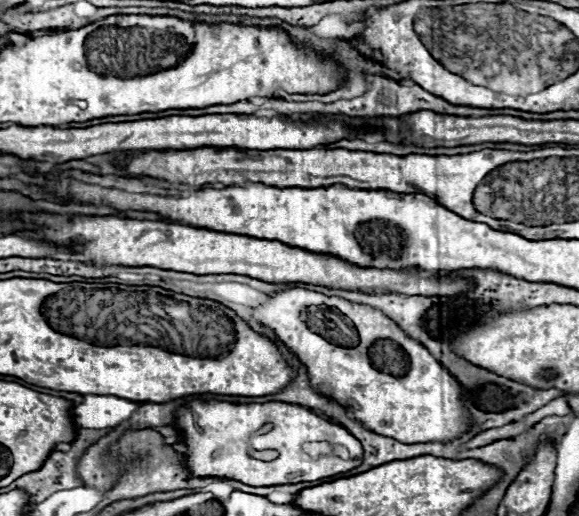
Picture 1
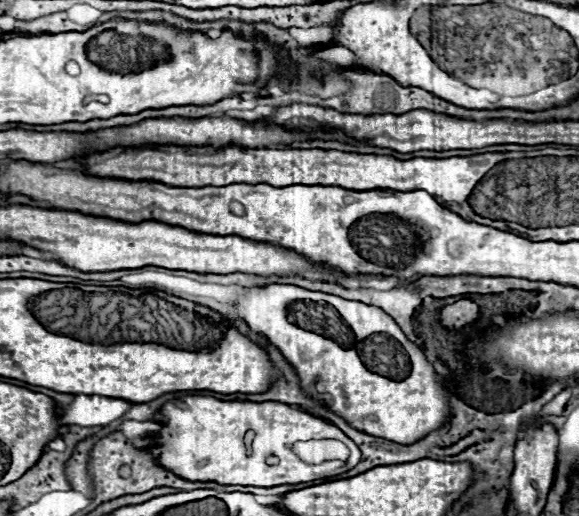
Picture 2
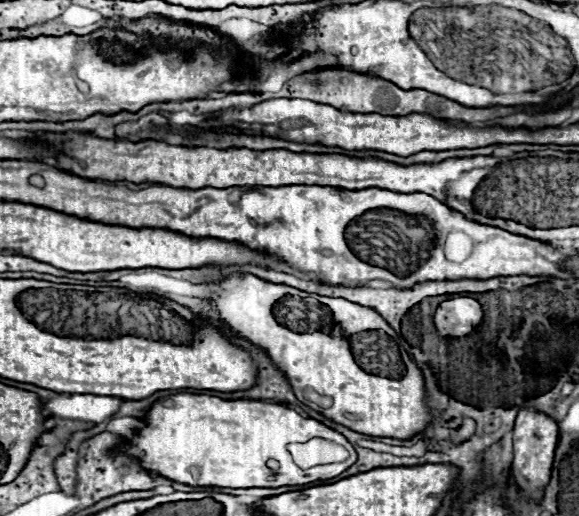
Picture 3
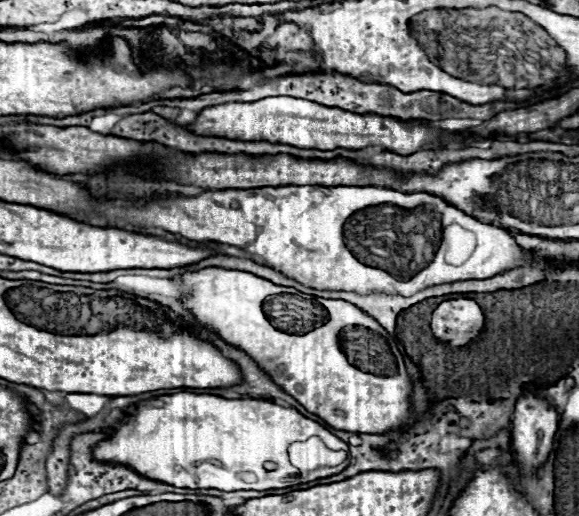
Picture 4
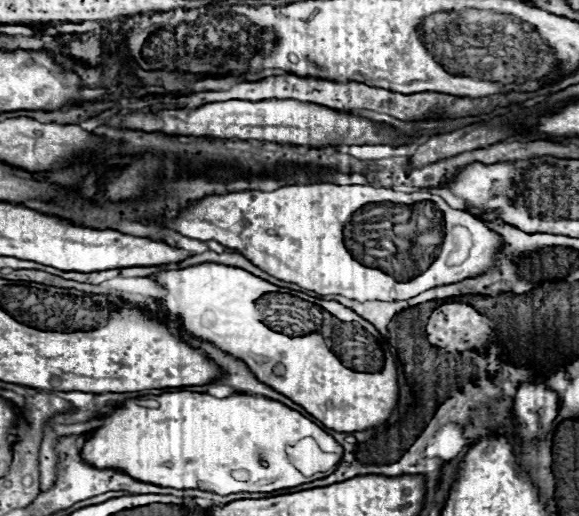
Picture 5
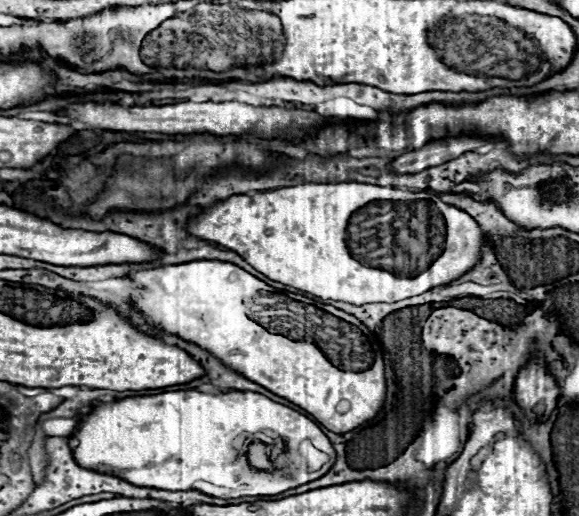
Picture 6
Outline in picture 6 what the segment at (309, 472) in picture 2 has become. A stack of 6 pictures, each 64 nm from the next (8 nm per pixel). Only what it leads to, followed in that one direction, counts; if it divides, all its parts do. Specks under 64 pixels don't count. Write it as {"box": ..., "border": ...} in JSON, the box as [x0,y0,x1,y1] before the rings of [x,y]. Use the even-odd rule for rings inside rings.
{"box":[72,390,334,498],"border":[[[176,390],[176,392],[164,392],[164,394],[156,394],[156,396],[136,396],[136,398],[122,398],[122,400],[116,400],[112,404],[100,404],[100,406],[94,406],[88,414],[80,416],[80,426],[78,430],[72,434],[72,438],[78,440],[78,446],[74,448],[74,458],[80,466],[86,466],[90,470],[98,470],[102,474],[118,474],[120,478],[126,478],[128,482],[134,482],[136,486],[150,486],[150,488],[158,488],[158,490],[200,490],[208,496],[214,496],[214,498],[238,498],[238,496],[274,496],[274,494],[280,494],[280,492],[286,492],[290,488],[296,488],[296,486],[302,486],[308,484],[313,480],[322,478],[328,468],[322,468],[320,472],[302,472],[300,466],[294,466],[292,464],[284,464],[282,468],[280,466],[274,466],[272,470],[256,470],[250,466],[248,462],[248,448],[252,442],[262,442],[266,446],[272,446],[270,450],[270,460],[276,464],[278,458],[284,454],[284,446],[286,448],[296,448],[304,438],[312,440],[312,444],[328,454],[334,454],[334,446],[332,442],[328,440],[328,436],[320,430],[320,426],[316,422],[312,422],[310,418],[306,418],[304,414],[298,414],[296,410],[288,408],[288,406],[282,406],[278,402],[272,402],[270,398],[262,396],[262,394],[256,394],[256,392],[242,392],[242,390],[232,390],[232,392],[226,392],[226,394],[220,394],[220,396],[214,396],[214,394],[204,394],[204,392],[198,392],[198,390]]]}

